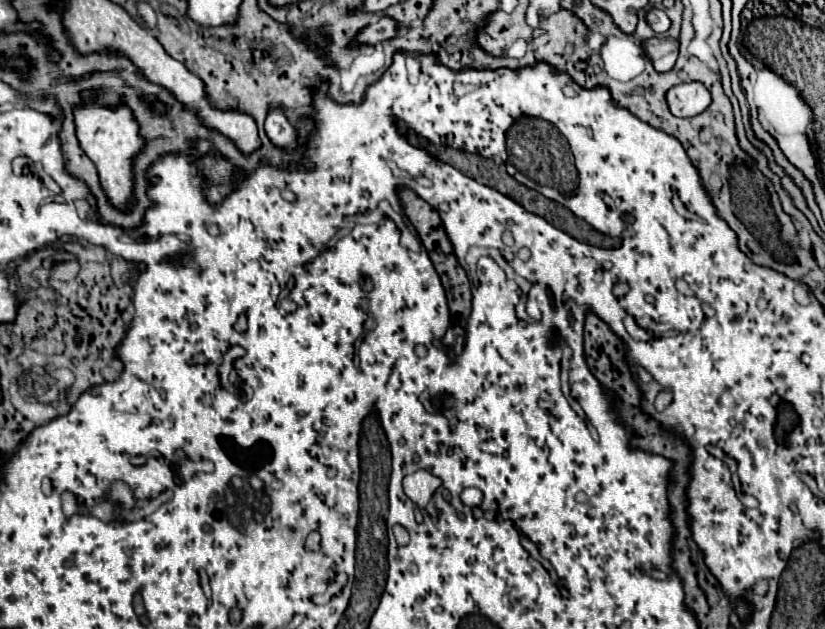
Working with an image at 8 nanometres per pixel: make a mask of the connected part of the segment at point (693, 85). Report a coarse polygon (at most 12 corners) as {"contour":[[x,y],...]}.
{"contour":[[699,82],[669,88],[673,116],[697,116],[711,96]]}

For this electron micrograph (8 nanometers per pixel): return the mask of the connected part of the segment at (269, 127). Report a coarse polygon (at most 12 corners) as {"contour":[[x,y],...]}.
{"contour":[[281,110],[265,120],[267,136],[285,148],[295,148],[295,128]]}

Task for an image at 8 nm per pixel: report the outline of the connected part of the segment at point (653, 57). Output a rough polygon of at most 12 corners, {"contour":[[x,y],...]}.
{"contour":[[649,38],[641,46],[657,72],[673,68],[675,38]]}

